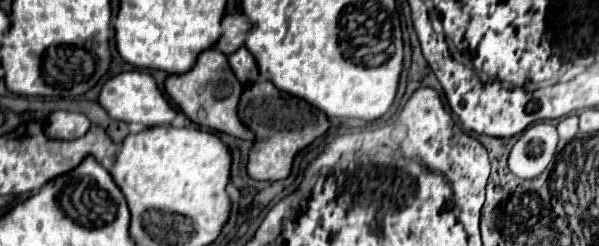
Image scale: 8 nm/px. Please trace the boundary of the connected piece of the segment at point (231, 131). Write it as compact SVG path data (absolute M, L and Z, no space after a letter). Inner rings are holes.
M218 49L204 51L192 71L184 75L170 75L166 79L166 93L186 113L188 119L202 127L210 127L214 131L222 131L238 139L254 141L254 133L238 119L238 99L242 91L242 83L236 79L234 71L230 71L228 55L220 53Z

